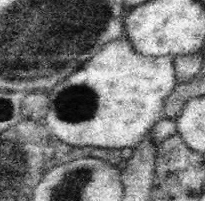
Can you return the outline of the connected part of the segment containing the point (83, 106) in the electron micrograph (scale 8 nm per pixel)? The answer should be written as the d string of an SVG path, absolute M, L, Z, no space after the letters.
M128 39L110 42L92 58L89 58L64 82L46 92L49 97L47 125L50 132L63 143L72 146L89 146L101 149L119 150L138 148L148 138L158 121L162 121L164 99L175 89L177 82L174 57L164 55L145 57Z

